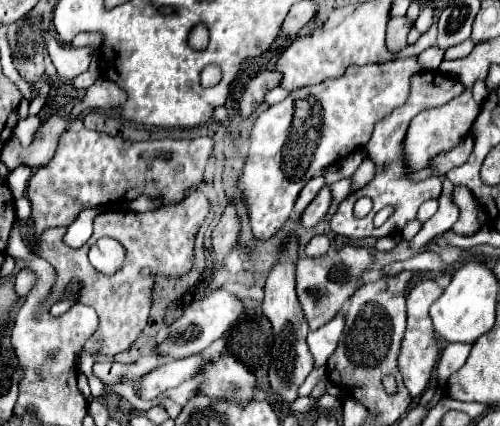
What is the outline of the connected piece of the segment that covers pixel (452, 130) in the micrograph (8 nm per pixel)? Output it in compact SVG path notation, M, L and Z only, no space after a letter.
M466 89L462 95L458 95L456 99L452 99L452 103L446 103L444 107L434 107L434 109L426 109L418 113L412 119L408 133L406 133L406 141L404 141L408 165L412 169L424 169L436 155L452 149L462 137L468 135L478 113L480 113L480 105L472 99L470 89Z

